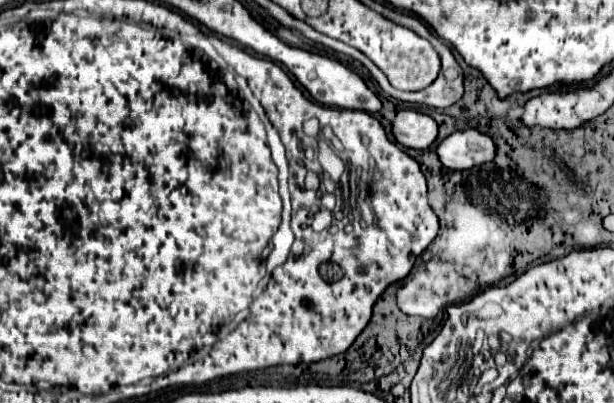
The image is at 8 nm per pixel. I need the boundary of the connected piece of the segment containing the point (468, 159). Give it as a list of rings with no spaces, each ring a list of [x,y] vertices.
[[[477,129],[455,131],[437,147],[441,163],[455,171],[489,163],[491,159],[495,159],[495,151],[497,147],[493,139]]]

